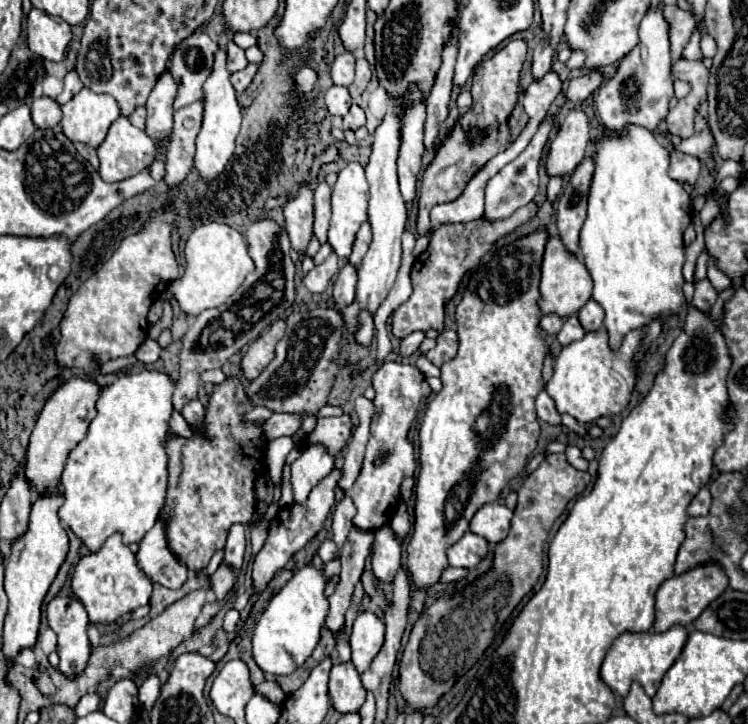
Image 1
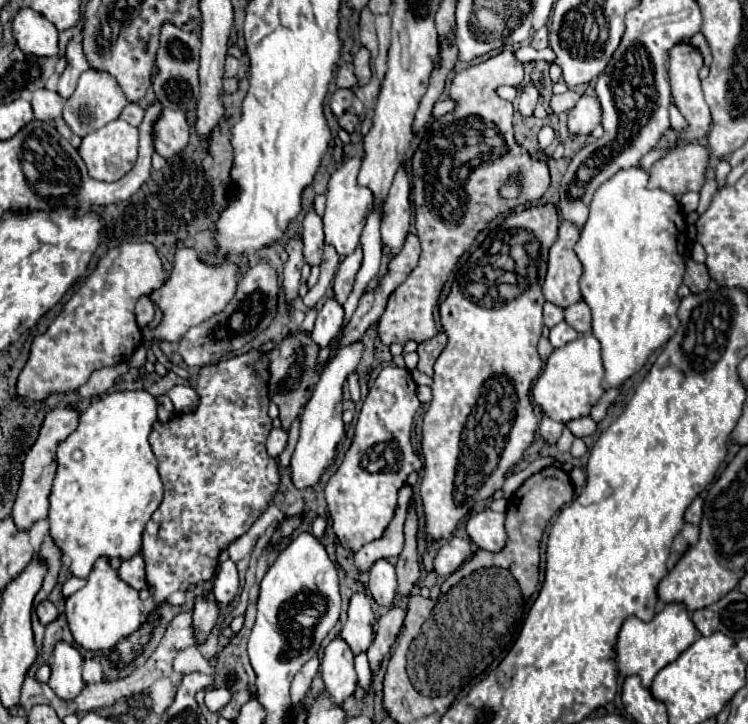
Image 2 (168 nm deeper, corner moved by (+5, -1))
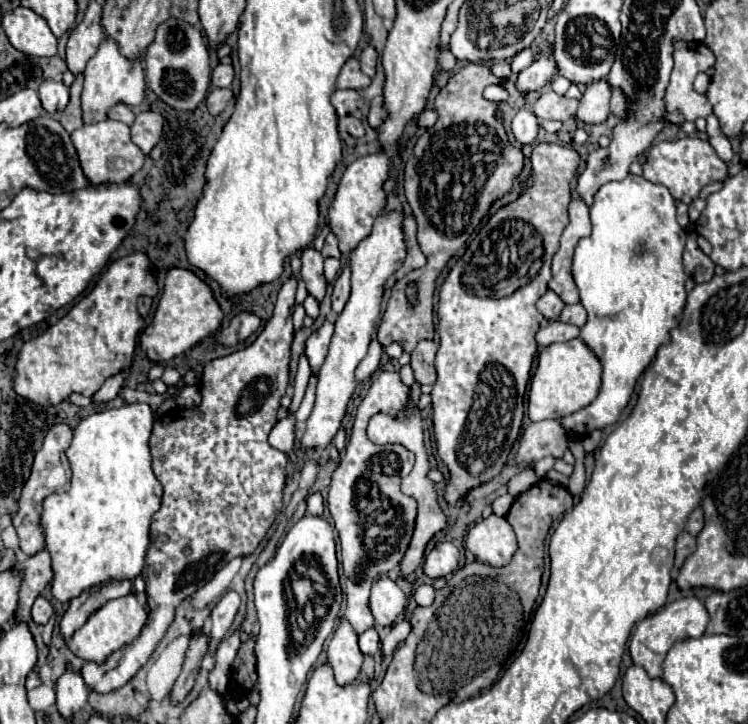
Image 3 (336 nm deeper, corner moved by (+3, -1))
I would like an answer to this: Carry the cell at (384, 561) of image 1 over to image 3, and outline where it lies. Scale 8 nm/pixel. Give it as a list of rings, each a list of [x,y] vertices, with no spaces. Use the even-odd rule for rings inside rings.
[[[387,575],[379,577],[371,589],[371,613],[379,625],[393,625],[405,611],[407,597]]]

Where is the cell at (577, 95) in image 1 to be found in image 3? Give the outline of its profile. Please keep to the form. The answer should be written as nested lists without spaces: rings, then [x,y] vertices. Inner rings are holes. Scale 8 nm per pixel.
[[[545,91],[533,105],[533,113],[539,119],[559,119],[559,121],[567,121],[569,117],[575,115],[579,101],[577,99],[567,99],[561,97],[553,91]]]

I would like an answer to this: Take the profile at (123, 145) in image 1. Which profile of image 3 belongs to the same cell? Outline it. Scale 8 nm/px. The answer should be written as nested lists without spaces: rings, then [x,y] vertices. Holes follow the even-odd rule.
[[[107,119],[101,123],[93,123],[93,125],[83,125],[81,129],[71,133],[71,139],[77,149],[85,177],[95,185],[107,183],[107,181],[109,183],[125,183],[131,179],[131,175],[135,175],[143,167],[145,155],[131,141],[131,127],[121,121]]]

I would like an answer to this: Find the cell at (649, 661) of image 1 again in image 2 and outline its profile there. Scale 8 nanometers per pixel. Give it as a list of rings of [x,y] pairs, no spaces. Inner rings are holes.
[[[667,603],[649,623],[637,617],[629,617],[619,631],[619,639],[615,647],[617,669],[625,677],[639,675],[643,687],[651,687],[651,681],[659,673],[659,669],[675,661],[675,657],[679,657],[679,653],[683,653],[683,649],[687,649],[691,641],[695,641],[695,637],[697,637],[697,629],[691,621],[691,613],[683,603]]]

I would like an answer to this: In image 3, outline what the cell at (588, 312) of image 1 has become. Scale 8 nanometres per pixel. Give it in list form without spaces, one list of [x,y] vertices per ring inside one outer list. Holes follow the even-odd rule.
[[[577,303],[577,305],[565,305],[565,309],[561,311],[559,321],[583,327],[585,321],[587,321],[587,311],[585,311],[585,307],[581,303]]]

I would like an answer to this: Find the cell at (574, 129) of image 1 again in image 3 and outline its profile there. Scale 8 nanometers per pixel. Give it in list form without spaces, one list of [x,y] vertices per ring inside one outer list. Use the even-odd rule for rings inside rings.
[[[605,79],[587,85],[583,99],[579,103],[579,109],[577,109],[577,119],[587,125],[597,125],[597,123],[607,121],[611,113],[609,99],[611,99],[611,89]]]

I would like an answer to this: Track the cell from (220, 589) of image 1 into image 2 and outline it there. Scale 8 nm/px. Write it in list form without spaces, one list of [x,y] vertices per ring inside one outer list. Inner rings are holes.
[[[197,597],[195,609],[193,609],[193,629],[195,629],[197,645],[207,641],[209,633],[213,631],[215,623],[217,623],[217,617],[219,617],[217,603],[213,603],[209,599],[203,599],[203,597]]]

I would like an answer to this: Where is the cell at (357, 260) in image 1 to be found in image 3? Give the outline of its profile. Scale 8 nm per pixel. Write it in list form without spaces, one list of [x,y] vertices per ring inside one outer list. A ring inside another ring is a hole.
[[[345,265],[333,285],[333,295],[331,295],[331,301],[333,301],[333,311],[335,313],[341,313],[345,303],[349,301],[349,293],[351,293],[351,267]]]

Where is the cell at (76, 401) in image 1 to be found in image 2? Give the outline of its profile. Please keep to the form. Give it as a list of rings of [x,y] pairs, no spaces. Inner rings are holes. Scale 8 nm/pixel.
[[[53,409],[47,413],[43,427],[39,431],[39,437],[35,441],[35,445],[29,449],[29,453],[25,455],[23,461],[23,475],[21,475],[21,483],[19,483],[19,491],[15,497],[15,505],[13,505],[13,521],[15,527],[19,531],[29,531],[31,525],[35,521],[41,521],[47,517],[47,509],[49,509],[49,491],[51,491],[51,483],[57,471],[57,463],[55,463],[55,451],[57,445],[61,441],[65,441],[79,425],[79,413],[73,409]]]

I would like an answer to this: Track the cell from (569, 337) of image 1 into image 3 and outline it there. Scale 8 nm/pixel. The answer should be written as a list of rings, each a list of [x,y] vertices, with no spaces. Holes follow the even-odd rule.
[[[551,321],[547,327],[537,331],[537,345],[543,349],[543,347],[549,347],[553,343],[571,341],[575,337],[579,337],[579,327],[567,325],[563,321]]]

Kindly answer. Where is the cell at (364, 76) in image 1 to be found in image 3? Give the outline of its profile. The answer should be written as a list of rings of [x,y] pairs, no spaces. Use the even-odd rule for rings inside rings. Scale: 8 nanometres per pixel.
[[[367,45],[367,47],[363,49],[363,53],[361,53],[359,61],[361,61],[361,71],[363,71],[365,75],[369,75],[369,77],[375,77],[375,65],[377,65],[377,53],[375,53],[375,49],[373,49],[371,45]]]

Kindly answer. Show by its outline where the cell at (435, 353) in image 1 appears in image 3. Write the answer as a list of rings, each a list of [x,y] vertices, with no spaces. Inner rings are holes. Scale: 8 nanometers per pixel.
[[[419,341],[417,347],[413,349],[411,367],[413,367],[417,383],[429,383],[429,385],[435,383],[437,375],[435,375],[433,361],[435,361],[437,349],[439,349],[437,341]]]

